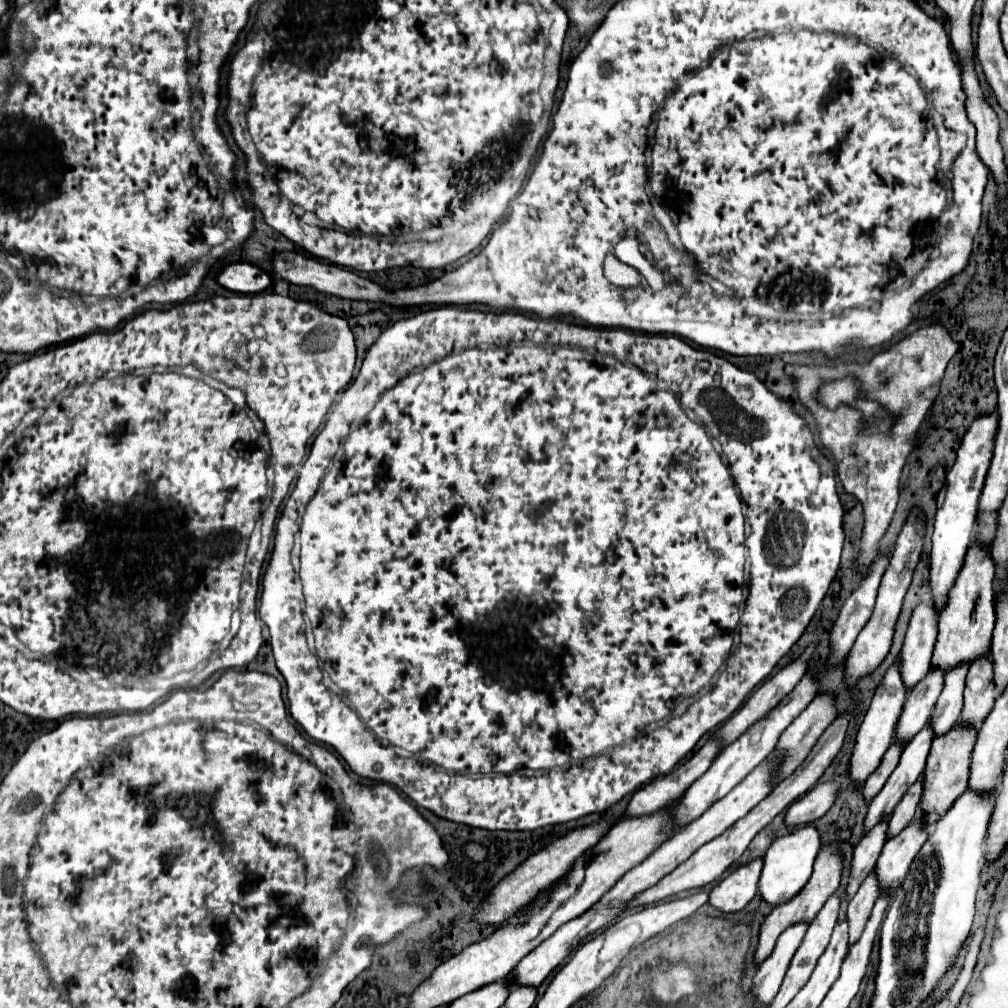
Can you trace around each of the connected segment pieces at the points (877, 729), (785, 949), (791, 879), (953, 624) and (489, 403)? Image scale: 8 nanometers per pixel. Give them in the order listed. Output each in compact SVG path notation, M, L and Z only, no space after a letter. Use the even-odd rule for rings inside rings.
M899 658L889 666L889 670L885 672L881 684L877 686L877 692L871 700L871 706L865 714L865 720L857 732L857 742L855 742L855 750L853 750L853 756L851 756L851 768L849 768L849 774L851 774L851 780L855 784L863 784L869 774L879 766L879 760L883 758L883 754L887 752L889 744L893 742L893 736L895 736L895 724L903 712L903 704L905 704L905 696L907 696L907 686L903 684L903 678L899 674Z
M799 922L799 924L793 924L791 928L787 928L779 936L771 956L767 960L763 960L763 964L759 964L759 972L753 978L753 994L757 996L757 1004L767 1004L777 996L783 976L793 958L793 952L799 948L799 944L807 932L807 926L809 924Z
M811 824L799 826L793 832L775 838L763 858L765 866L763 866L761 880L759 880L759 894L763 896L763 900L767 900L771 906L777 906L777 904L783 904L789 898L793 898L811 878L813 862L815 862L819 848L821 848L821 834Z
M971 542L963 568L949 592L947 604L939 618L939 636L933 652L933 666L943 668L945 672L951 670L955 664L963 660L975 660L983 656L991 648L991 632L995 626L995 604L993 604L993 578L995 578L995 564L991 554L979 544Z
M443 305L443 306L440 306L440 307L438 307L438 308L435 308L435 310L427 310L427 312L419 312L419 314L415 314L415 316L411 316L411 318L405 318L405 320L399 320L399 322L395 322L395 324L393 324L393 326L389 326L389 328L387 328L387 330L385 330L385 332L383 332L383 334L381 334L381 336L379 336L379 338L377 338L377 340L375 340L375 344L373 344L373 346L371 346L371 348L369 348L369 350L367 350L367 354L365 354L365 360L363 360L363 364L361 364L361 370L359 370L359 376L357 376L357 378L355 378L355 380L353 380L353 384L351 384L351 386L347 386L347 388L345 388L345 390L343 390L343 394L341 394L341 398L339 398L339 402L335 402L335 404L333 404L333 406L331 406L331 410L329 410L329 416L327 416L327 422L325 422L325 426L323 426L323 430L321 430L321 432L319 432L319 434L317 434L317 436L316 436L316 437L315 437L315 439L314 439L314 441L313 441L313 443L312 443L312 445L311 445L311 448L310 448L310 450L309 450L309 453L308 453L308 455L307 455L307 456L306 456L306 459L305 459L305 461L304 461L304 462L303 462L303 464L302 464L302 465L301 465L301 472L299 472L299 480L297 480L297 484L295 484L295 490L293 490L293 492L291 492L291 496L289 496L289 500L287 500L287 504L285 504L285 508L283 508L283 514L281 514L281 518L279 518L279 524L277 524L277 536L275 536L275 548L273 548L273 556L271 556L271 562L269 562L269 568L267 568L267 572L265 572L265 578L263 578L263 594L261 594L261 604L259 604L259 618L261 618L261 620L263 620L263 622L265 622L265 624L267 624L267 628L269 628L269 634L271 634L271 648L273 648L273 656L275 656L275 662L277 662L277 668L283 668L283 672L281 672L281 674L283 674L283 678L285 678L285 684L287 684L287 698L289 698L289 710L291 710L291 716L293 716L293 720L295 720L295 722L299 722L299 724L301 724L301 726L303 726L303 730L305 730L305 732L307 732L307 734L309 734L309 736L311 736L311 738L313 738L313 740L317 740L317 742L321 742L321 744L327 744L327 746L331 746L331 748L333 748L333 750L335 750L335 752L337 752L337 754L339 754L339 756L341 756L341 758L343 758L343 760L345 760L345 762L347 762L347 764L349 764L349 766L351 766L351 770L353 770L353 772L355 772L355 774L357 774L357 776L361 776L361 778L367 778L367 780L375 780L375 782L385 782L385 784L391 784L391 786L395 786L395 788L399 788L399 790L401 790L401 792L403 792L403 794L405 794L405 796L409 796L409 798L411 798L411 800L413 800L413 802L415 802L415 804L417 804L417 806L423 806L423 808L427 808L427 810L431 810L431 812L433 812L433 814L437 814L437 816L441 816L441 818L445 818L445 820L451 820L451 822L457 822L457 824L465 824L465 826L471 826L471 828L483 828L483 830L535 830L535 828L543 828L543 826L553 826L553 824L563 824L563 822L569 822L569 820L577 820L577 818L581 818L581 816L587 816L587 814L593 814L593 812L603 812L603 810L607 810L607 808L609 808L609 806L611 806L611 804L615 804L615 802L619 802L619 800L621 800L621 798L623 798L623 796L625 796L625 794L629 794L629 792L633 792L633 790L637 790L637 788L641 788L641 786L643 786L643 784L647 784L647 780L653 780L653 778L657 778L657 776L663 776L663 774L667 774L667 772L671 772L671 770L673 770L673 768L675 768L675 764L677 764L677 762L679 762L679 760L681 760L681 758L683 758L683 756L685 756L685 754L687 754L687 752L691 752L691 750L693 750L693 748L695 748L695 744L697 744L697 742L699 742L699 740L701 740L701 736L703 736L703 734L707 734L707 732L711 732L711 730L713 730L713 728L715 728L715 726L721 726L721 724L723 724L723 722L725 722L725 720L727 720L727 718L730 718L730 717L731 717L731 716L732 716L732 714L733 714L733 713L734 713L734 712L736 712L736 711L737 711L737 710L738 710L738 709L739 709L739 708L740 708L740 707L741 707L741 706L742 706L742 705L743 705L743 703L744 703L744 702L745 702L745 700L746 700L746 699L745 699L745 698L747 698L747 696L749 696L749 692L751 692L751 690L753 690L753 688L755 688L755 686L757 686L757 684L759 684L759 682L761 682L761 680L763 680L763 678L767 678L767 676L769 676L769 672L771 672L771 670L773 670L773 668L775 668L775 664L777 664L777 662L779 662L779 660L781 660L781 658L783 658L783 656L785 656L785 654L787 654L787 652L789 652L789 650L791 650L791 646L793 646L793 644L795 644L795 642L797 642L797 640L799 640L799 638L801 638L801 634L803 634L803 632L805 632L805 628L807 628L807 624L809 624L809 622L811 622L811 618L813 618L813 614L815 614L815 612L817 612L817 608L819 608L819 604L821 604L821 600L823 600L823 598L825 598L825 594L827 594L827 590L829 590L829 584L831 584L831 582L833 582L833 578L835 578L835 574L837 574L837 568L839 568L839 558L841 558L841 548L843 548L843 542L845 542L845 532L843 532L843 514L845 514L845 510L843 510L843 504L841 504L841 500L839 500L839 494L837 494L837 488L835 488L835 478L837 478L837 472L835 472L835 466L833 466L833 462L831 462L831 460L829 460L829 458L825 458L825 456L823 456L823 452L821 452L821 448L819 448L819 446L817 446L817 444L815 444L815 440L813 440L813 432L811 432L811 430L809 430L809 426L807 426L807 424L805 424L805 420L803 420L803 418L801 418L801 416L799 416L799 414L795 414L795 412L793 412L793 408L791 408L791 406L789 406L789 404L787 404L787 402L785 402L785 400L783 400L783 398L779 398L779 396L775 396L775 394L773 394L773 392L769 392L769 390L767 390L767 388L765 388L765 384L763 384L763 382L761 382L761 380L759 380L759 378L757 378L757 376L755 376L755 374L751 374L751 372L745 372L745 370L741 370L741 368L737 368L737 366L735 366L735 364L731 364L731 362L727 362L727 360L723 360L723 358L719 358L719 356L715 356L715 354L711 354L711 352L705 352L705 350L697 350L697 348L693 348L693 346L689 346L689 344L687 344L687 342L683 342L683 340L681 340L681 338L677 338L677 336L647 336L647 334L641 334L641 332L629 332L629 330L619 330L619 328L587 328L587 326L577 326L577 324L569 324L569 322L565 322L565 320L559 320L559 318L551 318L551 320L539 320L539 318L532 318L532 317L530 317L530 316L529 316L529 315L526 315L526 314L524 314L524 313L520 313L520 314L518 314L518 313L514 313L514 312L501 312L501 314L497 314L497 312L483 312L483 310L469 310L469 308L465 308L465 307L462 307L462 306L452 306L452 305L447 305L447 306L445 306L445 305ZM489 344L497 344L497 346L507 346L507 348L475 348L475 346L489 346ZM611 356L615 356L615 358L619 358L619 360L626 360L626 361L621 361L621 362L631 362L631 364L635 364L635 366L637 366L637 368L635 368L635 366L631 366L631 364L619 364L619 360L611 360ZM683 410L691 410L691 412L695 412L695 414L697 414L697 416L699 416L699 418L701 418L701 422L703 422L703 424L707 424L707 426L709 426L709 430L711 430L711 434L713 434L713 438L715 438L715 442L719 442L719 444L721 444L721 452L717 452L717 450L715 450L715 448L713 448L713 444L711 444L711 436L707 436L707 430L705 430L705 428L703 428L703 424L699 424L699 422L695 422L695 420L693 420L693 418L691 418L691 416L687 416L687 412L683 412ZM337 454L341 454L341 458L339 458L339 460L337 460L337 462L335 462L335 464L333 464L333 468L331 468L331 470L329 470L329 472L327 472L327 474L325 474L325 470L327 470L327 466L329 466L329 464L331 464L331 462L329 462L329 460L333 460L333 458L335 458L335 456L337 456ZM299 510L305 510L305 514L303 514L303 518L301 518L301 514L299 514ZM297 532L299 532L299 536L301 536L301 554L299 554L299 556L301 556L301 570L299 570L299 574L297 574L297 572L295 572L295 566L293 566L293 562L291 562L291 550L293 550L293 540L295 540L295 534L297 534ZM743 576L744 576L744 578L745 578L745 583L744 583L744 586L745 586L745 587L746 587L746 589L749 589L749 593L748 593L748 596L747 596L747 597L746 597L746 598L745 598L745 600L744 600L744 603L743 603L743 606L744 606L744 607L745 607L745 610L743 610L743 614L741 614L741 616L739 616L739 598L743 598L743 588L741 588L741 586L743 586ZM777 592L779 592L779 604L787 604L787 608L777 608ZM307 625L308 625L308 626L309 626L309 627L311 627L311 629L312 629L312 633L313 633L313 636L314 636L314 644L315 644L315 650L314 650L314 651L312 651L312 652L313 652L313 653L314 653L314 654L315 654L315 655L316 655L316 656L311 656L311 652L309 652L309 646L307 646L307 640L305 640L305 630L306 630L306 628L307 628ZM735 632L739 632L739 634L741 634L741 644L739 644L739 646L737 646L737 648L735 648L735 650L733 650L733 652L731 652L731 644L733 644L733 634L735 634ZM725 662L726 662L726 667L725 667L725 669L724 669L724 671L723 671L723 672L722 672L722 673L721 673L721 674L720 674L720 676L719 676L719 677L718 677L718 678L717 678L717 684L715 684L715 686L713 686L713 690L711 690L711 692L709 692L709 694L707 694L707 696L703 696L703 698L711 698L711 700L697 700L697 702L693 702L693 704L691 704L691 706L689 706L689 710L687 710L687 712L685 712L685 714L683 714L683 716L681 716L681 718L673 718L673 720L669 720L669 722L667 722L667 724L663 724L663 726L659 726L659 728L655 728L655 730L651 730L651 728L649 728L649 726L651 726L651 724L655 724L655 722L663 722L663 720L665 720L665 718L667 718L667 716L671 716L671 714L673 714L673 710L675 710L675 706L677 706L677 700L683 700L683 698L691 698L691 696L695 696L695 694L699 694L699 692L701 692L701 690L703 690L703 688L705 688L705 686L707 686L707 684L709 684L709 682L711 682L711 678L713 678L713 676L715 676L715 674L717 674L717 670L719 670L719 668L721 668L721 664L725 664ZM561 766L567 766L567 772L555 772L555 768L561 768Z

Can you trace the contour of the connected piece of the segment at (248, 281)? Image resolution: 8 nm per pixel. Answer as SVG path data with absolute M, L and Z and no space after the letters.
M247 262L225 264L219 270L215 280L223 288L233 290L233 292L241 292L241 294L259 294L271 286L271 274L267 274Z

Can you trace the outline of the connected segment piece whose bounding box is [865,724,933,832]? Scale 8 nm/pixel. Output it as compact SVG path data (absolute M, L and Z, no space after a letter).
M927 724L923 730L917 732L915 738L909 740L891 778L885 782L881 792L871 800L871 806L869 806L869 812L865 818L865 832L869 832L869 828L873 828L887 812L891 814L895 804L903 796L903 792L907 792L907 788L919 778L919 774L925 768L931 740L933 740L931 724Z

